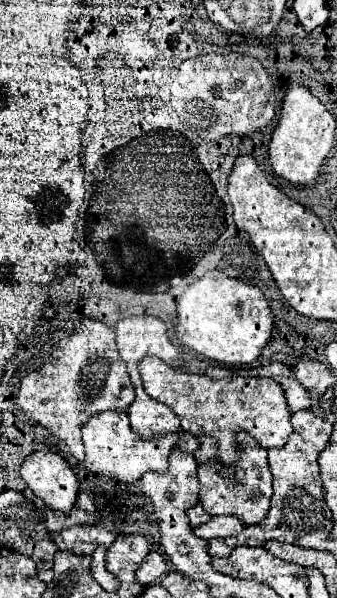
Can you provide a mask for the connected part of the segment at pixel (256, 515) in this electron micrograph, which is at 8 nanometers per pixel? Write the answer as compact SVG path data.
M240 432L238 434L238 442L242 444L242 454L240 454L240 462L234 464L236 470L236 478L224 478L222 474L218 474L216 470L212 470L212 460L216 458L216 450L214 450L214 440L212 438L200 438L202 446L196 454L198 460L198 476L200 476L200 504L204 506L204 510L210 516L220 516L220 514L230 514L236 516L240 522L246 522L246 526L252 524L260 524L266 514L268 514L268 506L270 506L270 498L272 498L272 474L268 470L268 460L266 460L266 450L256 446L256 442Z

